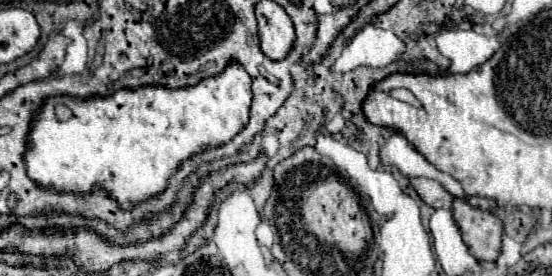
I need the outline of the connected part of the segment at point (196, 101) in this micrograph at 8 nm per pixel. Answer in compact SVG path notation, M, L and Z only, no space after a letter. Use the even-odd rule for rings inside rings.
M230 59L222 73L214 77L206 77L190 87L170 89L164 85L142 85L142 87L124 87L118 89L110 97L92 95L88 99L78 99L70 95L48 97L30 123L30 131L26 137L24 163L26 173L32 181L52 187L56 191L90 191L94 185L106 187L112 197L118 199L120 207L130 209L138 201L144 201L166 187L166 181L192 153L202 151L204 147L218 147L230 137L234 137L248 121L248 109L252 101L250 91L250 75L236 61ZM66 103L70 109L70 117L62 123L56 117L56 105Z

